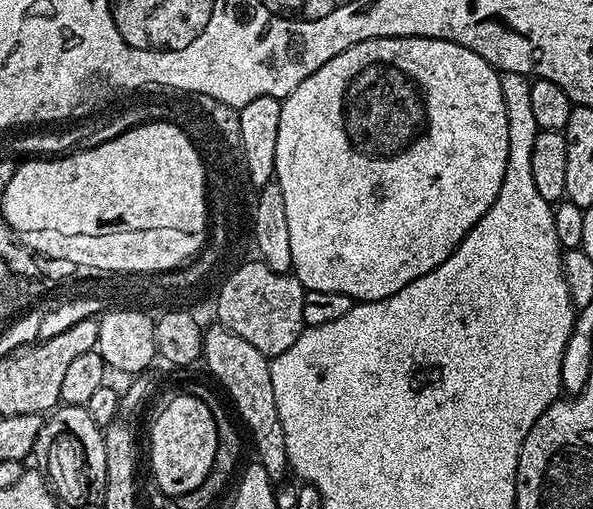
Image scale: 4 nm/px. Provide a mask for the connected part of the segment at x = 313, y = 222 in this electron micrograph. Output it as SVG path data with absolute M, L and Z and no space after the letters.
M380 36L379 38L364 40L358 44L352 44L347 50L335 54L335 58L331 58L323 66L319 66L319 70L315 70L315 74L311 74L306 80L299 82L296 90L281 100L279 130L275 138L275 162L273 163L273 170L275 173L275 183L280 186L281 193L283 194L283 210L287 210L287 234L291 234L292 275L296 276L297 280L308 291L335 290L339 294L347 294L354 302L382 300L399 290L403 290L403 286L407 286L415 278L419 278L423 274L427 274L431 270L438 268L455 251L461 239L473 229L475 222L479 222L479 218L483 218L483 214L487 214L487 210L492 206L499 194L499 186L503 186L503 174L507 170L508 153L507 106L503 102L501 78L498 69L494 68L493 65L489 64L479 54L475 54L475 50L467 50L467 46L459 46L455 42L447 42L446 40L436 40L430 36Z

